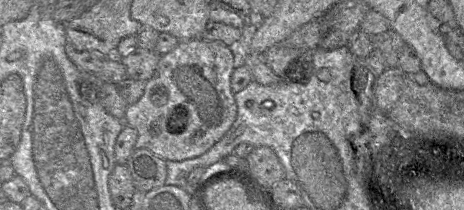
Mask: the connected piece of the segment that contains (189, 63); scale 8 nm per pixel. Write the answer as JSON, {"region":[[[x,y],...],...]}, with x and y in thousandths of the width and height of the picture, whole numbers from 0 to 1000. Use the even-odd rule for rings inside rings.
{"region":[[[438,186],[390,195],[371,243],[347,262],[308,452],[291,495],[276,500],[267,548],[272,595],[297,629],[291,710],[319,710],[356,767],[394,767],[446,724],[509,571],[511,500],[498,424],[498,357],[513,300],[515,252],[506,224]]]}

